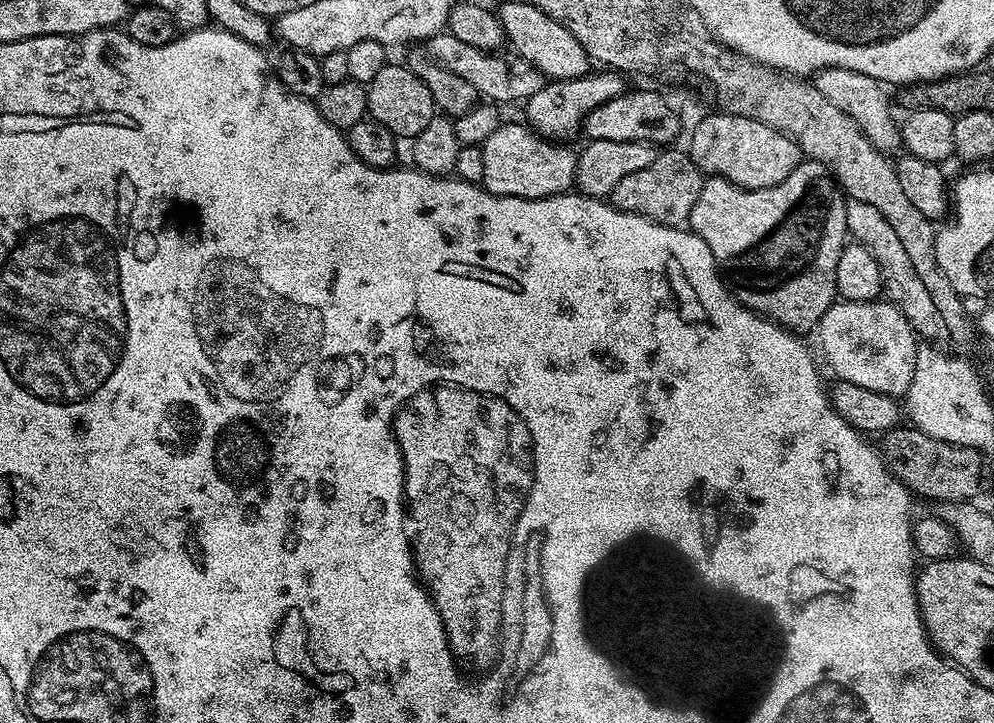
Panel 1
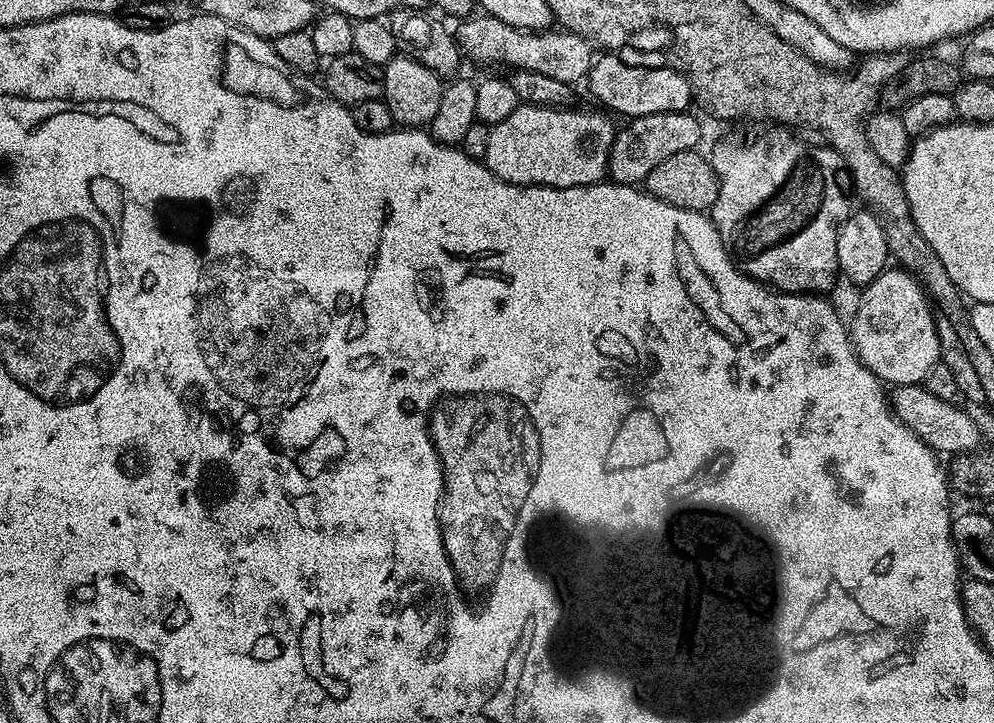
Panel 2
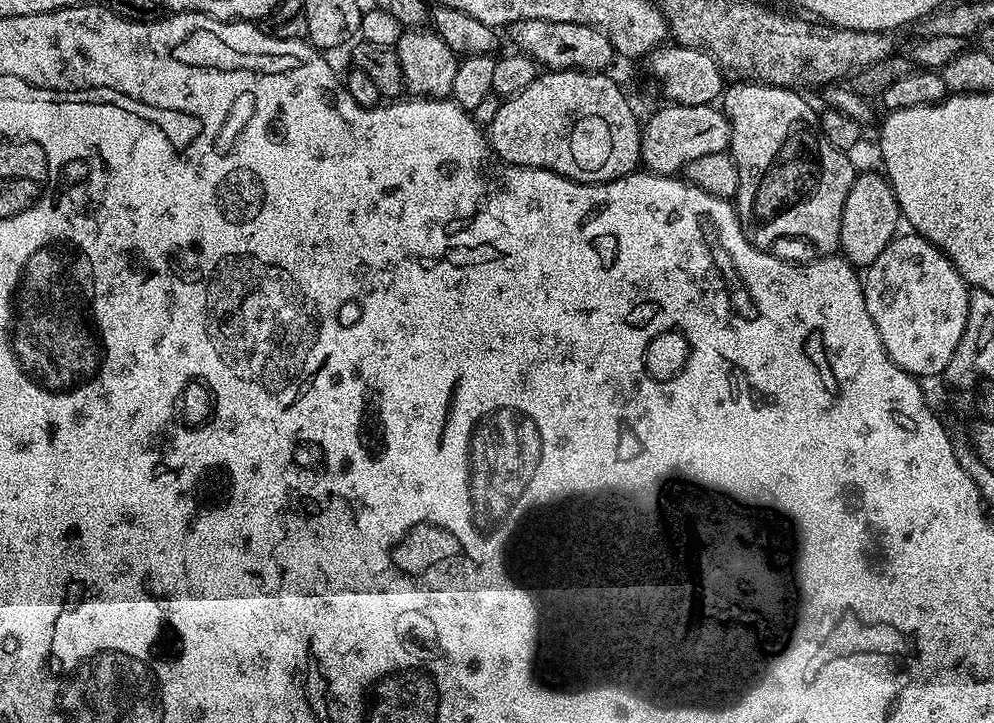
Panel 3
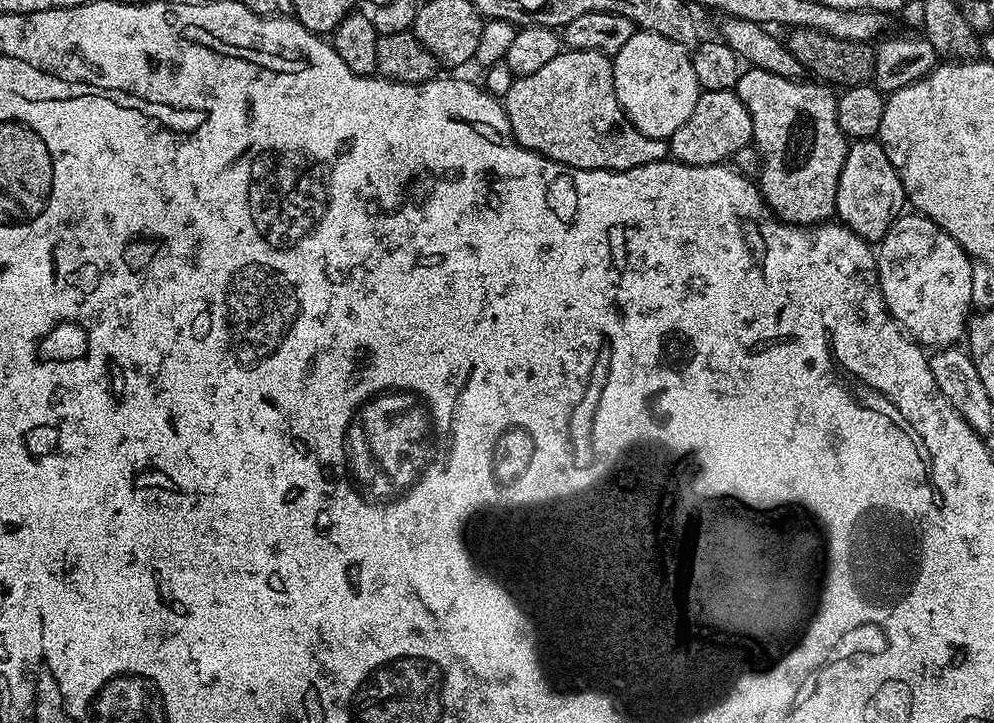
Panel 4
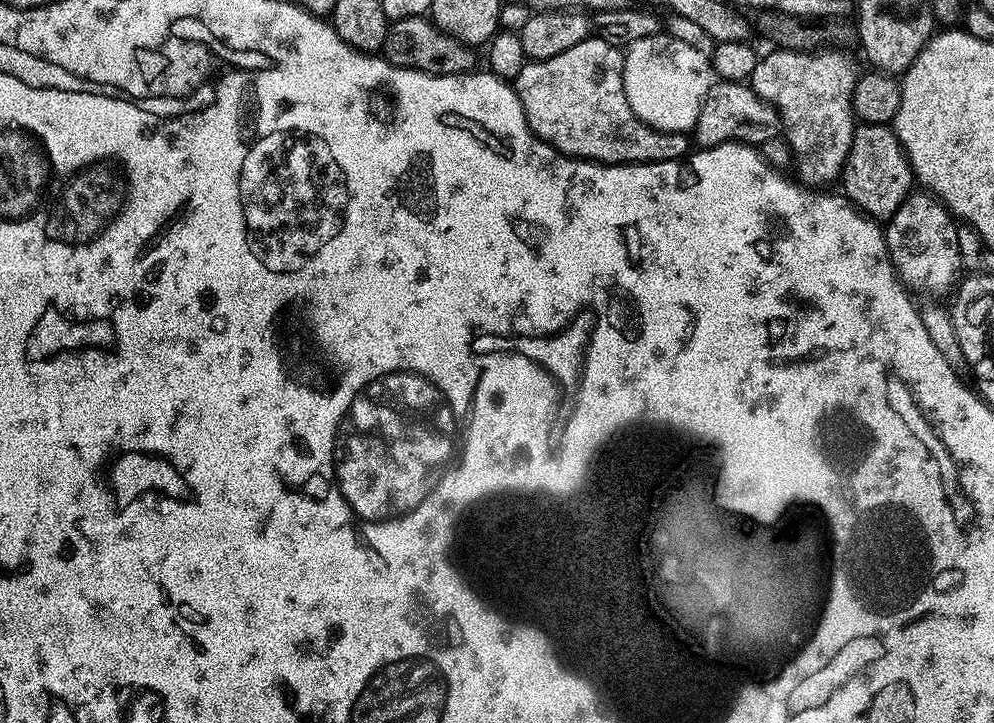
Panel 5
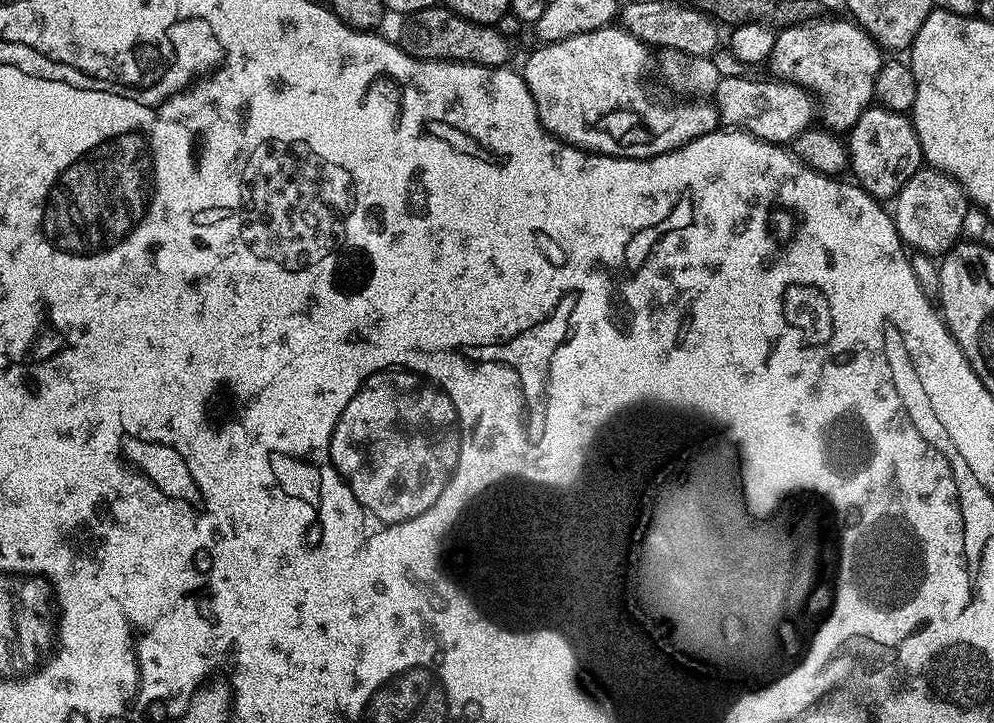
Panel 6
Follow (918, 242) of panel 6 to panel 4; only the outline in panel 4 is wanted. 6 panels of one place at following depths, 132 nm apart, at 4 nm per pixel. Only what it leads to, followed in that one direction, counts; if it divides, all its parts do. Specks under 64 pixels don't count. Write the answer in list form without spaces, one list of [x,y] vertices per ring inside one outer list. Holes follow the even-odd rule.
[[[902,214],[892,224],[892,228],[885,234],[875,249],[876,273],[882,290],[882,298],[886,302],[888,312],[895,318],[896,323],[911,336],[917,344],[928,350],[950,348],[956,340],[965,335],[973,311],[972,303],[972,265],[971,256],[942,230],[928,216],[919,214]]]

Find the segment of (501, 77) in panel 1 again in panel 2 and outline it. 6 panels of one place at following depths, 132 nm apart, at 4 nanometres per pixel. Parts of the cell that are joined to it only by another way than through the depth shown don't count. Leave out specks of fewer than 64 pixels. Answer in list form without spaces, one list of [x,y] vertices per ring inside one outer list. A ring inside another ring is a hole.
[[[476,14],[465,19],[460,29],[454,32],[459,50],[465,57],[473,56],[476,60],[485,60],[488,64],[509,64],[509,69],[523,70],[525,72],[537,72],[546,74],[546,78],[558,78],[558,82],[572,86],[575,80],[583,81],[594,63],[594,49],[588,41],[578,34],[567,30],[545,30],[542,32],[530,32],[526,28],[506,26],[506,22],[498,22],[498,18],[487,14]]]

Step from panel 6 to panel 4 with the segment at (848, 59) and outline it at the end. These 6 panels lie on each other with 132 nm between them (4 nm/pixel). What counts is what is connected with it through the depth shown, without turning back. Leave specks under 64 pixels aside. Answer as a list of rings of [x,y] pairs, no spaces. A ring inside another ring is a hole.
[[[748,66],[741,71],[734,89],[752,119],[752,144],[759,150],[761,159],[758,187],[765,202],[784,223],[805,226],[823,224],[836,216],[838,178],[842,174],[850,143],[838,126],[837,93],[827,83],[808,83],[782,78],[782,74],[770,74],[770,70]]]

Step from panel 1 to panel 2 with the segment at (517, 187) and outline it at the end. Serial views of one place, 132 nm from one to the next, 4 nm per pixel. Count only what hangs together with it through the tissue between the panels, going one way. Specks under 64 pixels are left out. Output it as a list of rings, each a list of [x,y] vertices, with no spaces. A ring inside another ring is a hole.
[[[521,103],[510,118],[489,127],[483,163],[495,176],[511,184],[577,188],[601,183],[608,170],[614,127],[603,111],[571,108]]]

